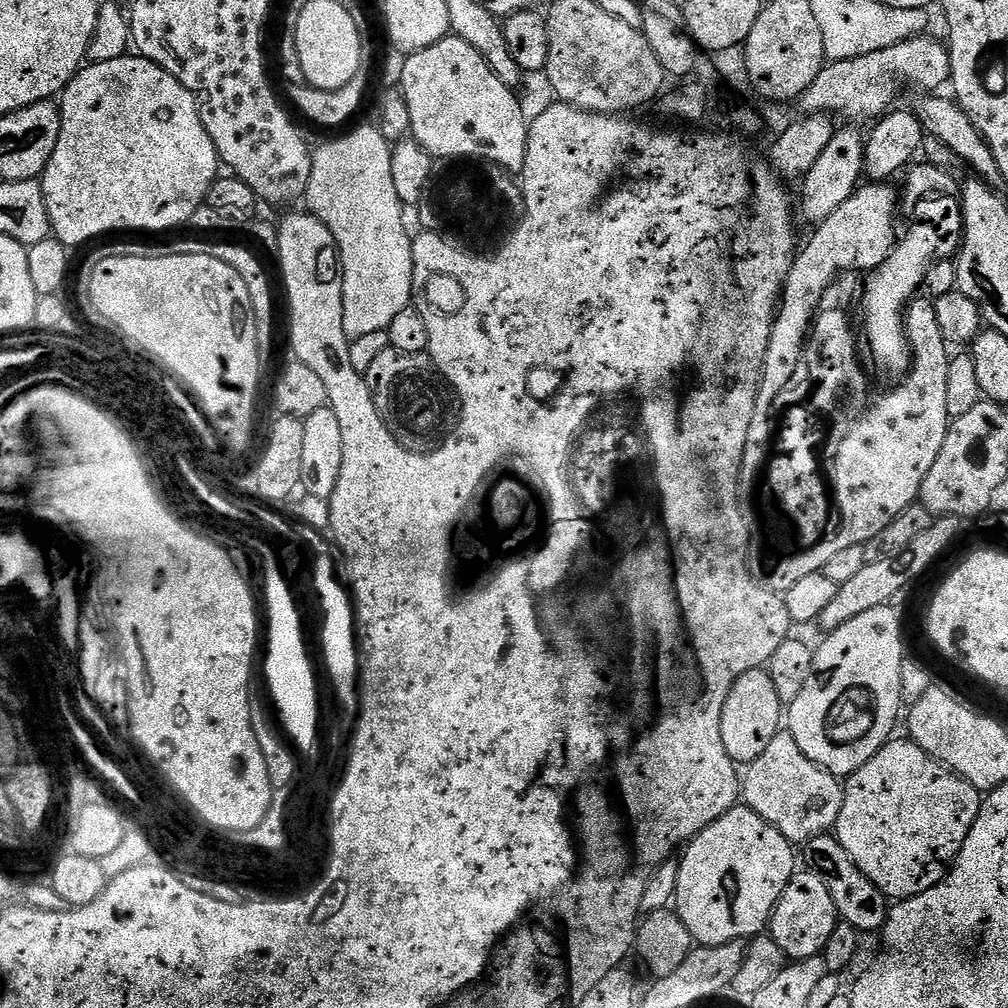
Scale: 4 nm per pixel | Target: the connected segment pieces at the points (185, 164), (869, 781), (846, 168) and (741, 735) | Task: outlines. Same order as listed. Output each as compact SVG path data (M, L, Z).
M125 54L113 61L98 61L85 63L76 73L76 77L64 88L58 100L60 110L60 133L58 146L54 146L54 154L50 154L50 162L42 177L46 210L50 214L52 236L76 250L79 244L92 240L95 236L104 236L107 232L120 232L123 228L133 228L136 232L164 232L167 228L176 228L179 224L188 224L192 215L207 201L210 186L218 179L218 157L216 147L206 134L206 126L202 126L202 118L198 114L196 98L178 78L174 78L162 66L150 62L139 54Z
M893 738L889 740L888 743L882 746L882 750L878 750L878 754L874 754L874 758L870 758L870 762L866 762L866 766L862 766L853 776L847 777L843 781L844 801L842 802L842 810L838 814L838 822L834 829L837 842L841 844L846 853L853 859L854 866L874 884L883 896L892 902L914 898L918 894L930 890L939 880L947 876L949 868L952 867L956 856L962 850L962 842L966 842L966 834L970 834L970 826L974 826L974 822L978 818L982 803L982 794L974 786L970 786L970 782L966 782L963 778L957 776L956 773L945 768L933 756L928 756L926 750L919 748L911 738L903 739Z
M837 127L834 138L830 138L830 146L822 150L818 162L814 162L814 166L810 166L808 173L802 177L804 193L801 194L800 200L798 196L798 212L799 215L801 212L812 223L812 226L818 226L826 218L830 218L830 214L834 214L834 210L838 210L838 206L842 206L842 202L846 202L846 198L850 198L857 188L861 187L864 176L866 136L863 131L860 133L856 128L859 127Z
M764 668L746 670L730 690L720 715L722 746L737 766L747 766L766 751L771 740L782 731L782 705L778 690L774 690L774 678Z

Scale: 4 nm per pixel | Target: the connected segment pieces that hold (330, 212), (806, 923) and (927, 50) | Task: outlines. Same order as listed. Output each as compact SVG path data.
M376 126L356 128L353 132L347 132L340 134L345 136L340 136L313 151L306 208L328 227L330 234L334 234L334 242L340 250L340 276L344 279L342 330L346 330L349 341L353 341L363 338L365 334L387 332L396 315L413 303L414 241L408 237L408 228L404 225L406 205L398 198L398 190L394 190L394 174L390 174L393 145Z
M800 870L782 890L782 898L776 903L770 921L770 935L778 946L782 946L785 956L793 961L809 960L811 956L820 956L830 934L834 934L838 915L834 898L823 878L815 870Z
M921 34L910 38L906 42L898 42L898 46L886 46L886 50L874 50L874 54L862 54L862 58L849 60L833 60L825 63L824 68L810 82L810 86L799 96L800 112L811 114L814 112L827 112L833 117L845 116L845 121L860 122L856 120L875 121L885 115L893 107L892 99L896 96L896 84L913 84L916 88L924 88L925 93L932 94L949 83L952 79L950 70L950 54L948 45L943 39L935 40L929 34Z

